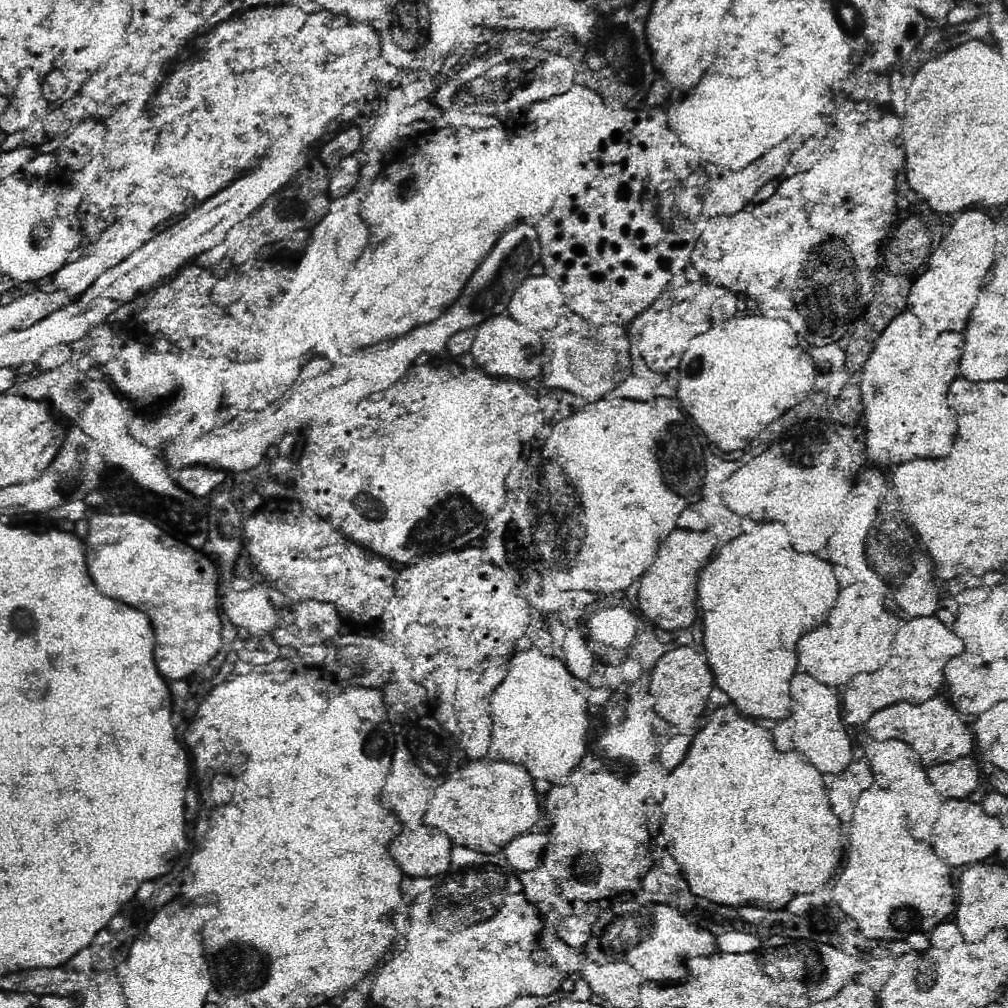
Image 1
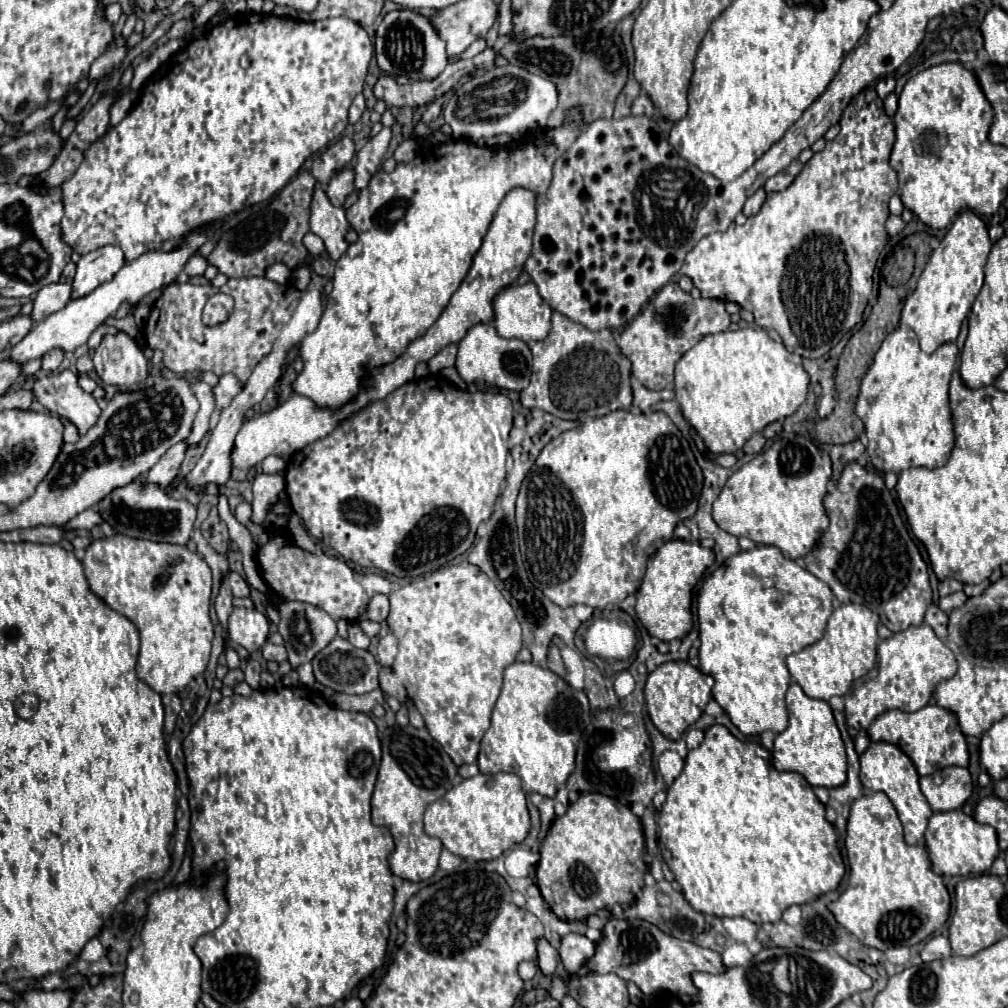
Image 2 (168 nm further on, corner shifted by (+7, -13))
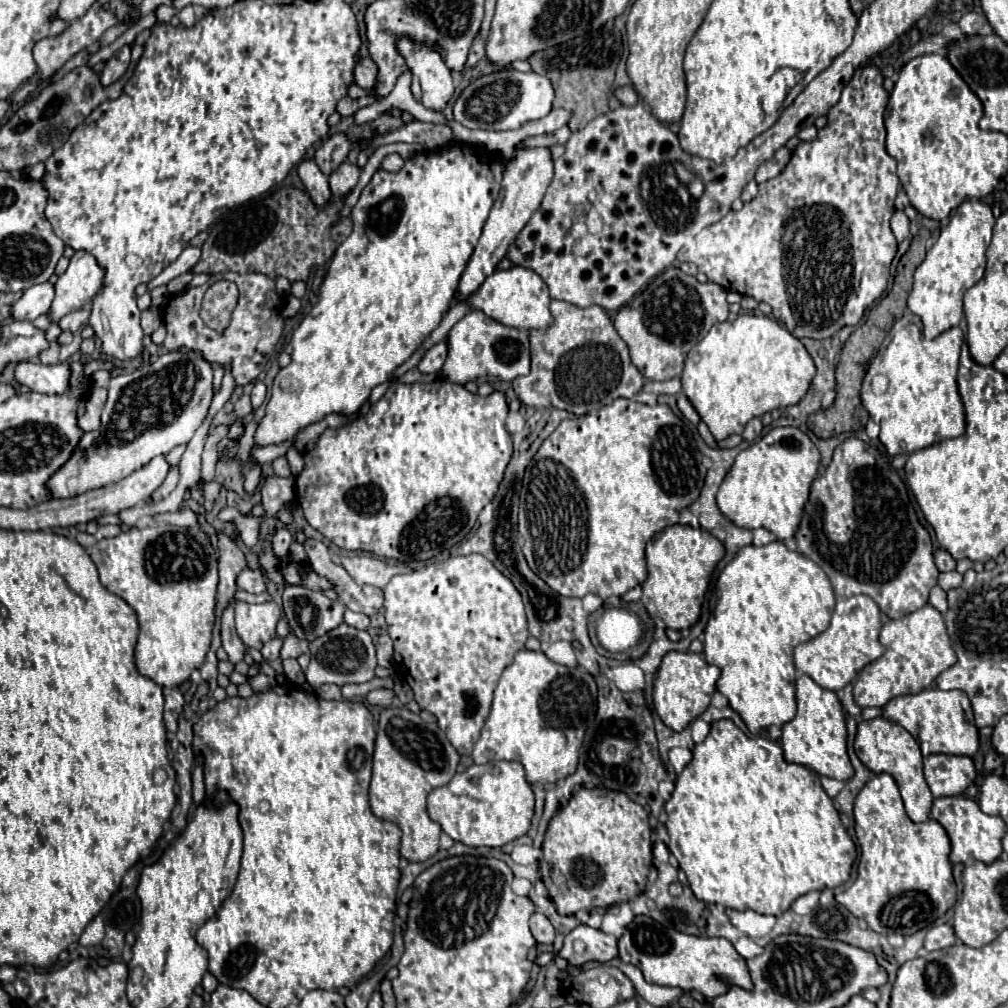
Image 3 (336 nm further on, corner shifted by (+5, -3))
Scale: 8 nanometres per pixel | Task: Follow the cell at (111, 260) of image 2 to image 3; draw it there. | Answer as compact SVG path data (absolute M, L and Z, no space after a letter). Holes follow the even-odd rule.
M76 251L68 269L54 283L56 297L52 301L48 319L58 323L66 313L76 311L92 301L104 279L104 269L86 251Z

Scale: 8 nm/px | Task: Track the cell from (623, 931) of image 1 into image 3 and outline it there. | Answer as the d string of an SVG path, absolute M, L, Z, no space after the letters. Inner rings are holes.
M640 915L628 925L618 945L620 945L620 959L624 963L636 965L644 973L644 979L654 985L698 991L708 999L726 993L730 987L742 987L746 991L752 989L752 979L746 959L740 957L734 945L722 937L710 939L710 937L686 935L676 929L664 929L658 921ZM718 977L726 977L726 981Z

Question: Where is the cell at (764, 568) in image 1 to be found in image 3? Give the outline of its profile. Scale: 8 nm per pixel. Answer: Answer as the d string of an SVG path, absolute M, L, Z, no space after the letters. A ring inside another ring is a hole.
M774 541L770 545L764 545L764 547L756 547L756 545L748 545L748 547L742 547L736 557L724 567L724 571L720 573L718 581L716 581L716 587L714 587L714 595L716 595L716 609L704 629L704 657L710 665L716 665L720 667L722 675L718 679L718 691L730 701L730 707L742 717L742 721L746 723L748 731L750 733L760 733L772 725L778 725L782 727L784 723L792 721L794 715L796 715L796 697L794 697L794 681L796 681L796 669L794 669L794 663L792 663L792 653L794 653L794 647L804 643L804 641L810 641L814 639L816 635L820 635L828 623L830 623L830 615L834 611L834 605L836 605L836 597L834 597L834 591L832 591L832 585L826 577L826 573L814 563L810 561L808 557L804 557L802 553L796 553L796 551L788 551L786 545L782 541Z

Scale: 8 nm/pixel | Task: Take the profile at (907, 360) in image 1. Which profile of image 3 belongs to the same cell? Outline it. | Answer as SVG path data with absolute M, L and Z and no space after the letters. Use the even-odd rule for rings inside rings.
M906 313L896 321L884 339L882 349L866 371L862 403L870 417L880 425L879 440L884 443L890 457L912 455L918 449L964 433L966 415L956 385L962 343L962 327L952 327L932 341L924 339L918 317L912 313Z

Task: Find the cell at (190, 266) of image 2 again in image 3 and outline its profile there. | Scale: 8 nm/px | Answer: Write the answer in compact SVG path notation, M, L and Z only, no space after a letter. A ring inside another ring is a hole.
M186 247L186 249L182 251L182 255L180 255L170 267L166 267L156 279L152 279L152 281L148 283L148 289L154 289L154 287L158 287L158 285L166 285L166 283L172 281L174 277L190 271L190 269L198 263L198 259L200 259L200 249L198 249L198 247Z

